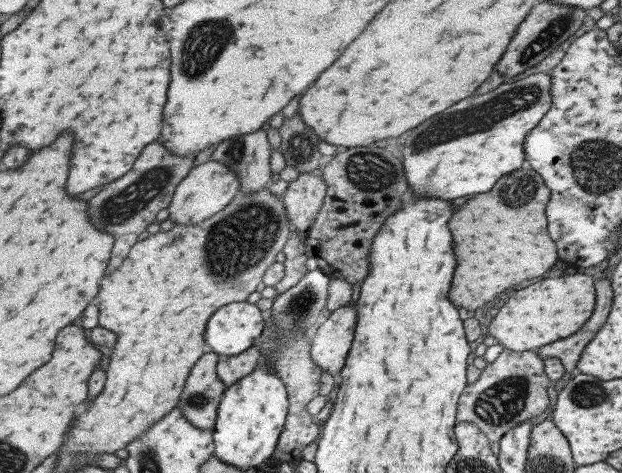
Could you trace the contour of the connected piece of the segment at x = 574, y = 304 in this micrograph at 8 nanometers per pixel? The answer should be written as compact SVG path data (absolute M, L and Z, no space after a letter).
M577 273L559 278L539 280L523 290L517 290L494 318L485 323L486 333L494 336L505 349L525 352L539 349L555 340L575 334L595 310L593 278Z

